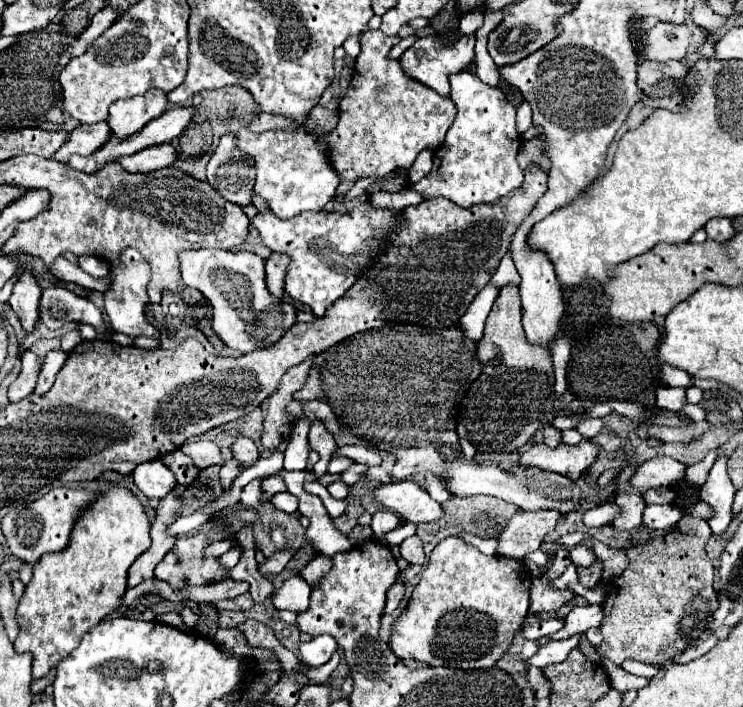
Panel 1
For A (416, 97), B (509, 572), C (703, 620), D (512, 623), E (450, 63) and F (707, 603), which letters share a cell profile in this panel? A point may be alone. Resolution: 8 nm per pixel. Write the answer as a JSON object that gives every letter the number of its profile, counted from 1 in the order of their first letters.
{"A":1,"B":2,"C":3,"D":2,"E":4,"F":3}

